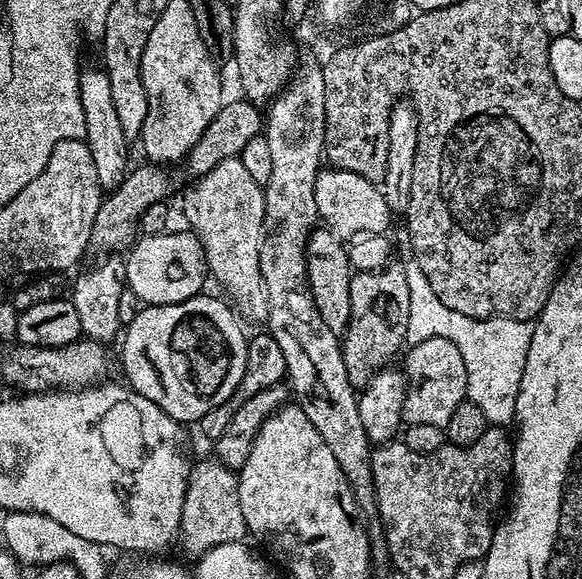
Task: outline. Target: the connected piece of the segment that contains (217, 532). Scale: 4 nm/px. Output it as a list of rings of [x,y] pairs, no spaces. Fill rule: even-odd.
[[[216,458],[192,465],[189,486],[185,490],[185,505],[181,511],[179,540],[194,554],[209,552],[224,544],[244,541],[247,536],[243,510],[239,510],[238,473]]]

